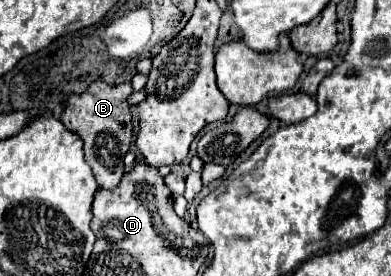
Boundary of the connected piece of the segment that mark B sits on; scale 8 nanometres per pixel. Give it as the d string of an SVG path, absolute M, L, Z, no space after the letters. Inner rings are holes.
M97 80L89 86L83 94L71 94L65 102L65 112L61 116L65 128L79 134L83 140L85 160L93 168L95 180L101 188L117 188L123 174L125 174L125 154L131 144L133 124L131 124L131 106L127 98L133 94L131 82L119 86L107 86L105 82Z

